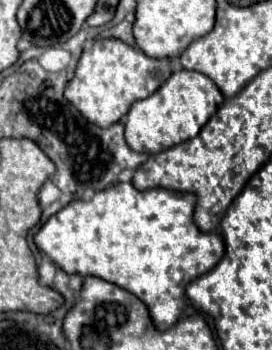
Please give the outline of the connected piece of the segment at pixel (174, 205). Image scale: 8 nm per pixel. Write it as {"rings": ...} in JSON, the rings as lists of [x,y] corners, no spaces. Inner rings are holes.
{"rings":[[[120,182],[102,192],[96,192],[92,200],[70,202],[40,228],[40,232],[34,236],[34,242],[64,272],[98,276],[136,294],[152,310],[152,320],[156,328],[166,330],[180,318],[186,298],[186,286],[194,278],[212,270],[212,266],[216,266],[226,250],[224,238],[220,234],[202,232],[194,224],[194,206],[196,194],[192,192],[174,192],[164,188],[140,192],[134,188],[132,182]]]}

